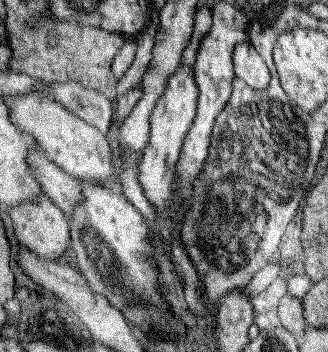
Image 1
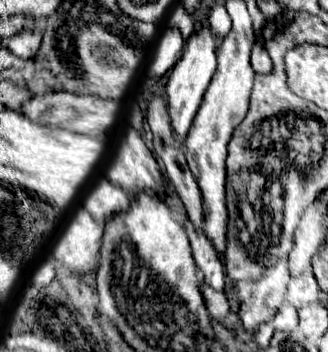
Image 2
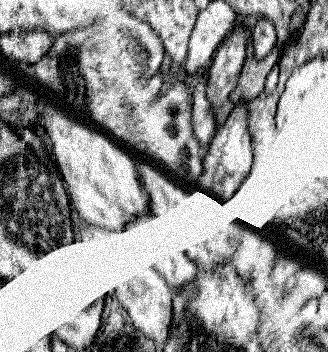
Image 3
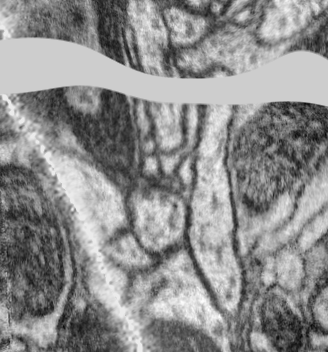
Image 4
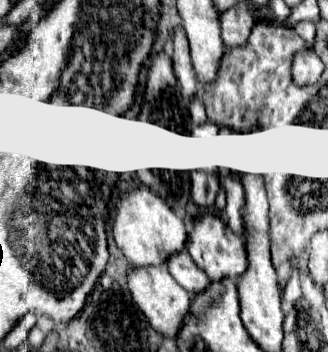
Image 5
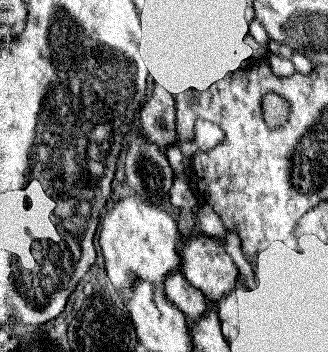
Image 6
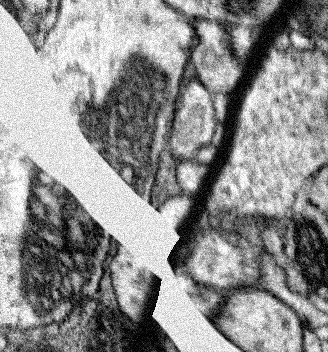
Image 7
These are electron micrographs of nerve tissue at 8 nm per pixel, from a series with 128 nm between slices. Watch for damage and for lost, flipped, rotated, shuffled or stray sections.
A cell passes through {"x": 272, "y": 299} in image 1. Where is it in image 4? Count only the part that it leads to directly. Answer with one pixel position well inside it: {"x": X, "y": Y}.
{"x": 314, "y": 232}

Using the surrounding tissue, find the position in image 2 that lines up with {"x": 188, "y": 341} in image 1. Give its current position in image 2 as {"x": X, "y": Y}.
{"x": 194, "y": 337}

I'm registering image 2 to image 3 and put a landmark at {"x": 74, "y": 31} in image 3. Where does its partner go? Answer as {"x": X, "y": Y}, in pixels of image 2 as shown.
{"x": 63, "y": 15}

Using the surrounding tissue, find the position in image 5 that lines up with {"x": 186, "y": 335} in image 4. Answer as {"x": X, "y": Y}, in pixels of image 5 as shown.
{"x": 214, "y": 340}

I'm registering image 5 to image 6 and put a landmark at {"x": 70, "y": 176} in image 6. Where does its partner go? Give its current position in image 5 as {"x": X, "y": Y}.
{"x": 93, "y": 180}

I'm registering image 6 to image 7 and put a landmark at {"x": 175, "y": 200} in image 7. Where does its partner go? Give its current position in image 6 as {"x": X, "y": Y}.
{"x": 136, "y": 203}

